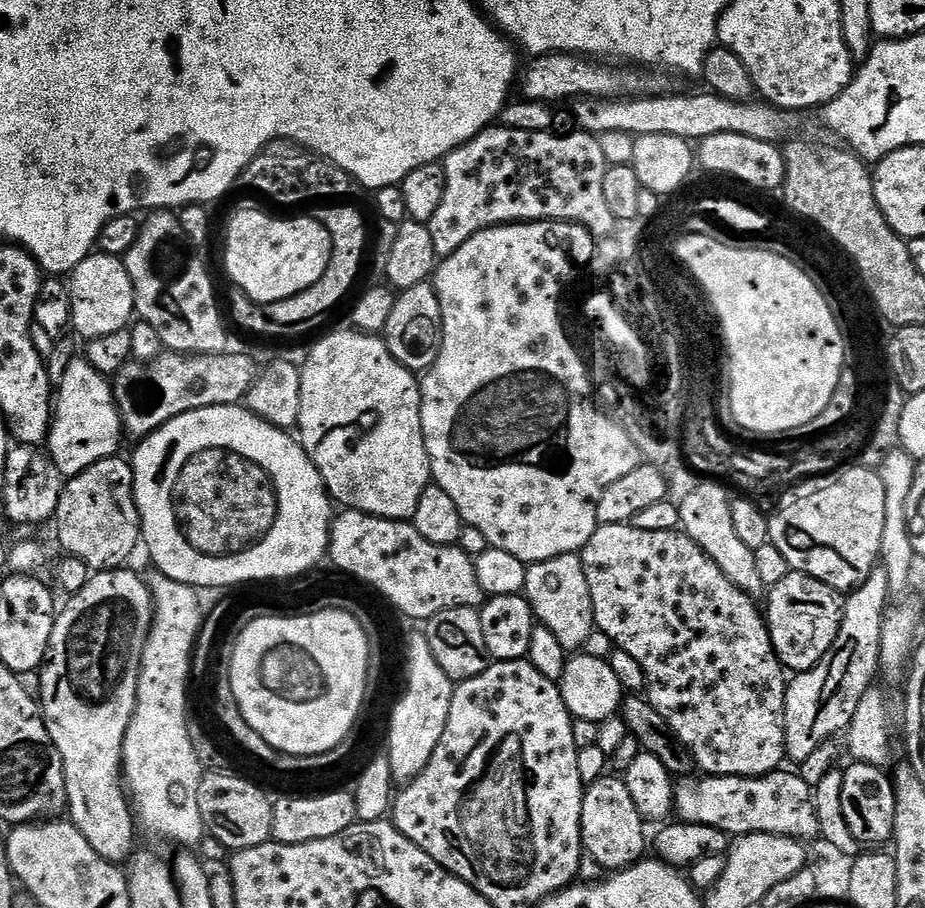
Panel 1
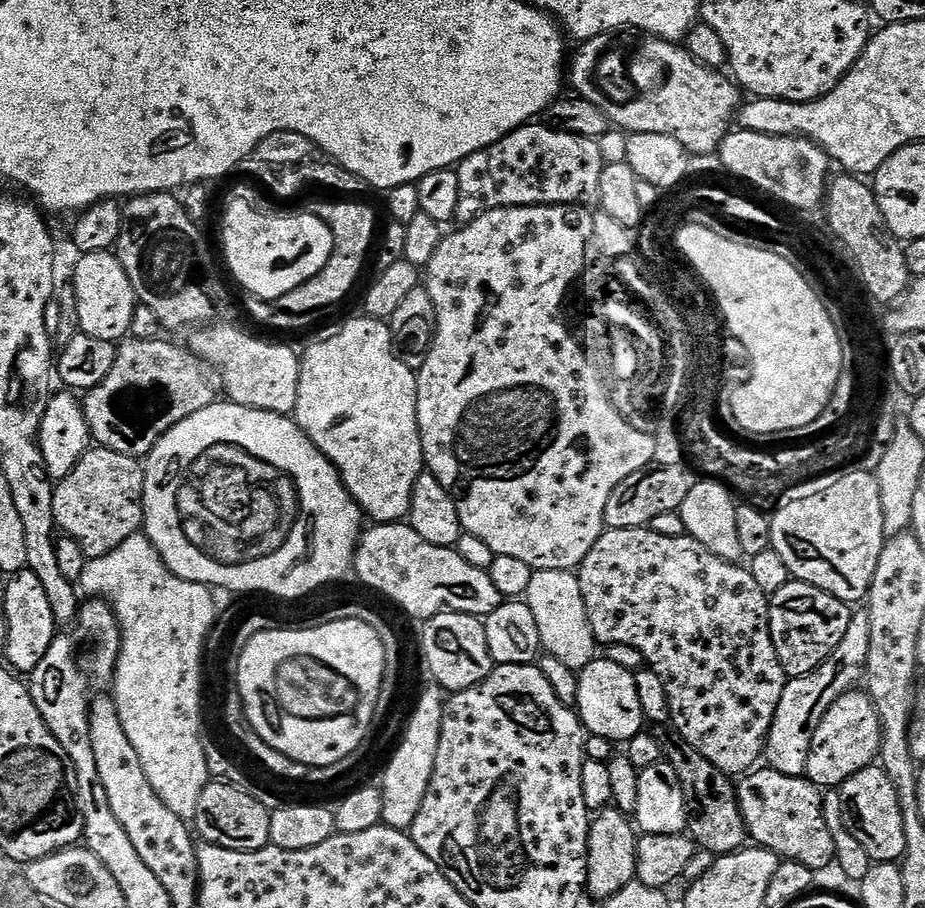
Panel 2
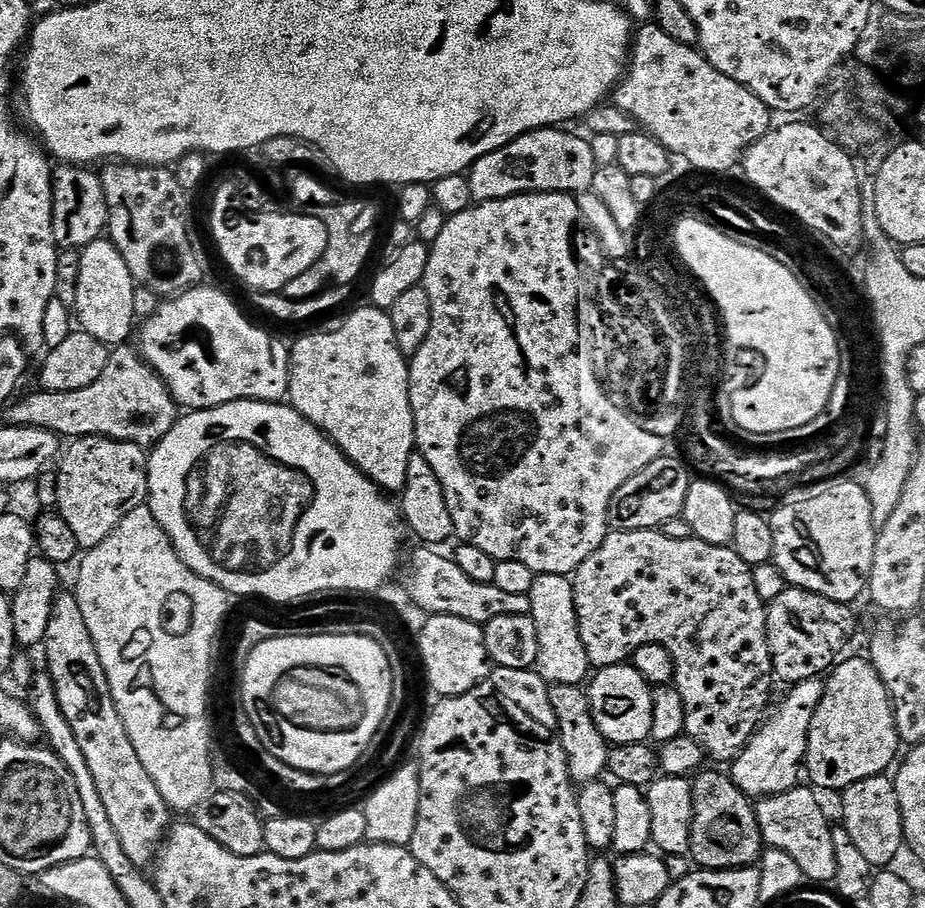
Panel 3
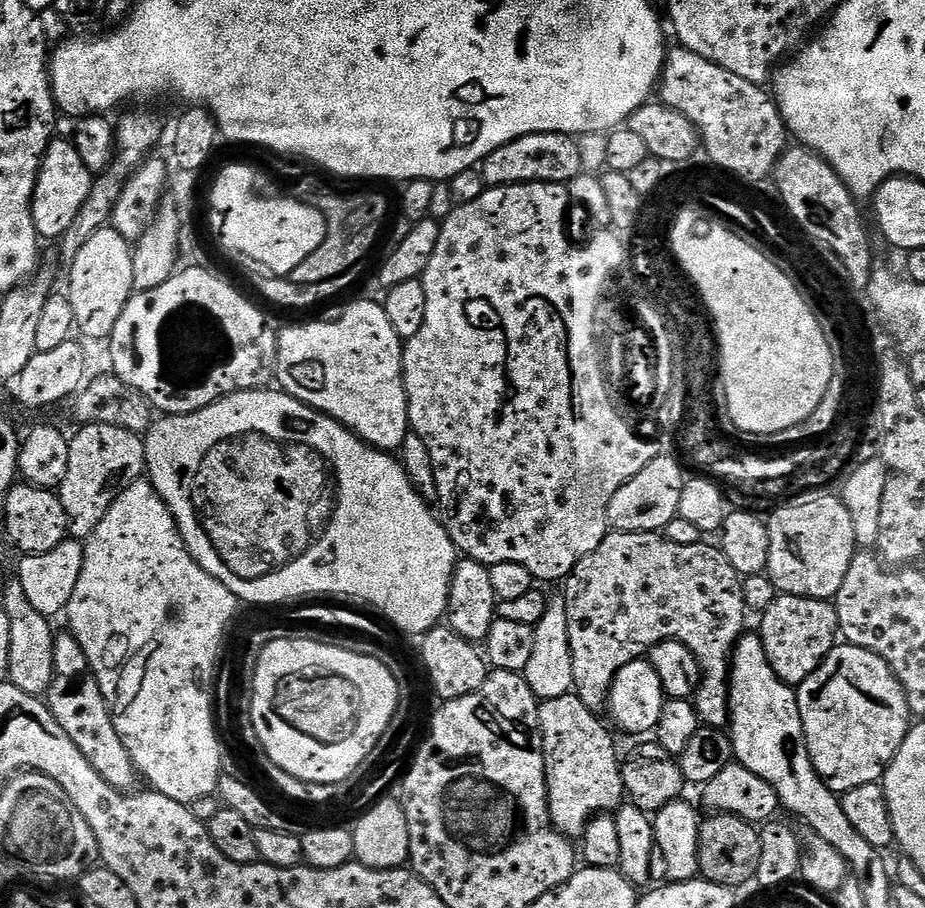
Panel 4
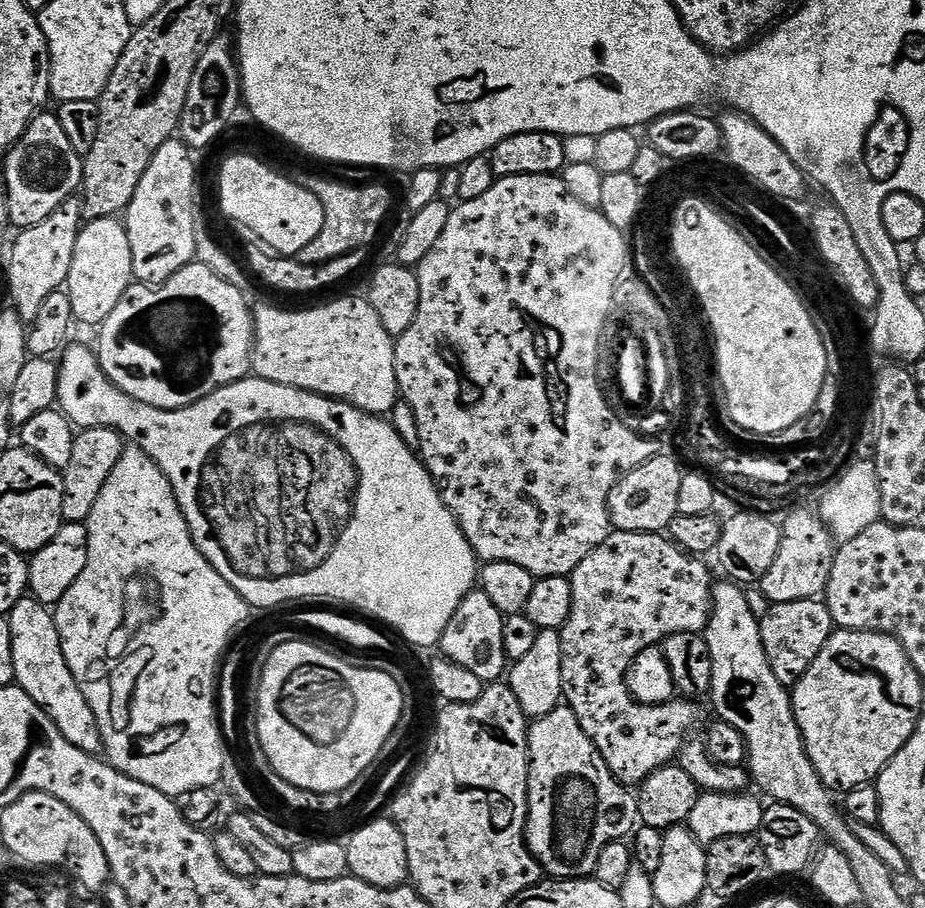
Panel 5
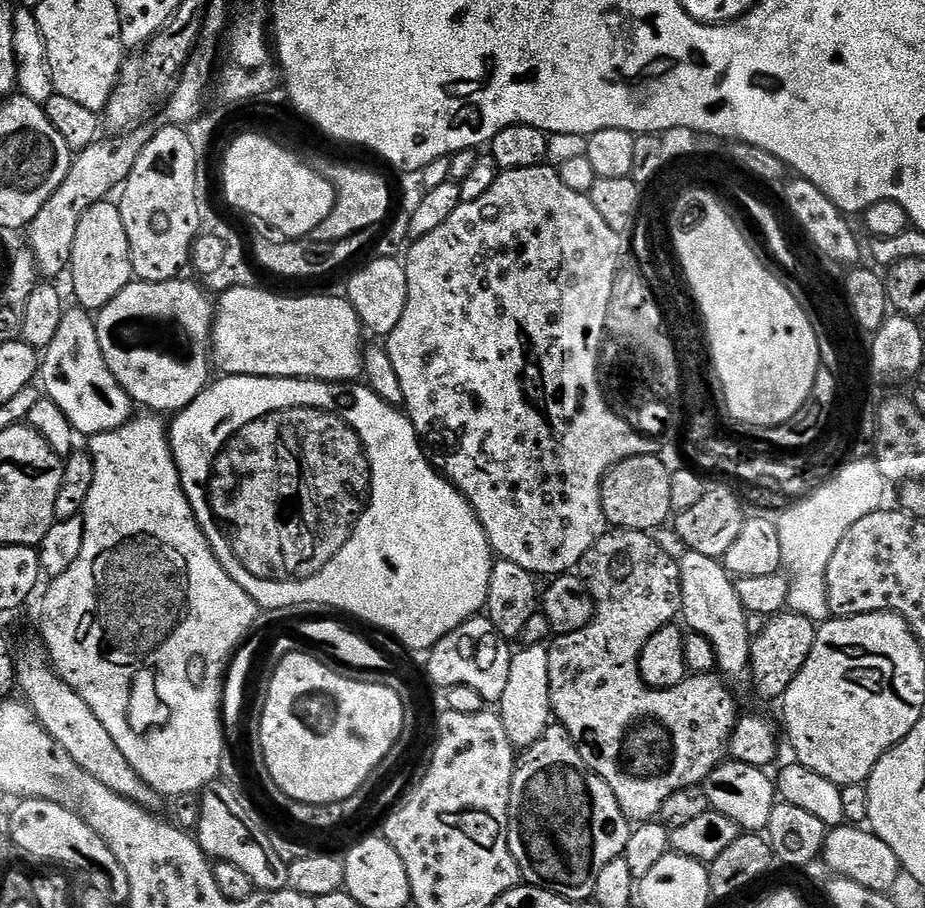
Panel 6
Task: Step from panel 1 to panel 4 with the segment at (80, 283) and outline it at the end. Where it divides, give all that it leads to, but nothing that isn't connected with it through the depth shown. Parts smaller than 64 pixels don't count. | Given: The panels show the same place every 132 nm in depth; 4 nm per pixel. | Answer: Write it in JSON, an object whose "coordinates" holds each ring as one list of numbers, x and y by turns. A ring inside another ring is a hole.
{"coordinates":[[109,226,98,230,94,238,88,239,78,258,74,258,67,269,66,295,70,298,70,306,74,306,74,318,81,337,89,336,90,339,101,342,111,337,118,318,122,318,126,302,134,295,132,250,133,245]]}

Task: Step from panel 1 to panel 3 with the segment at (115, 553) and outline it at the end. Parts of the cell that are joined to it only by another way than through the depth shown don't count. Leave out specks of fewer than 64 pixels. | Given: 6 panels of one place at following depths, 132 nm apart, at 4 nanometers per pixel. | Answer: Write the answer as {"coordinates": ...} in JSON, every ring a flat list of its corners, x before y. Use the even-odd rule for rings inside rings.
{"coordinates":[[82,436,69,444,58,460,55,511,78,538,80,549,87,550,106,542,118,522,148,500,149,453,139,444,105,436]]}

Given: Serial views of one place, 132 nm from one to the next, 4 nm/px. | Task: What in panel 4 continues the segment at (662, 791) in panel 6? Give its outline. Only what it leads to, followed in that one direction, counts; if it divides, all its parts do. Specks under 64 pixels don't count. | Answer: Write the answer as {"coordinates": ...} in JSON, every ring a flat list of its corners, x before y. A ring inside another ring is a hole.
{"coordinates":[[609,531,598,550,586,554,562,584,566,622,570,626,574,695,594,710,603,709,608,703,608,687,622,666,641,659,658,642,677,640,694,650,704,672,694,697,697,717,709,728,727,729,730,724,728,686,732,652,745,635,744,619,750,616,742,594,743,585,738,570,730,566,730,558,726,558,715,543,682,546,679,542,670,542,659,532]]}

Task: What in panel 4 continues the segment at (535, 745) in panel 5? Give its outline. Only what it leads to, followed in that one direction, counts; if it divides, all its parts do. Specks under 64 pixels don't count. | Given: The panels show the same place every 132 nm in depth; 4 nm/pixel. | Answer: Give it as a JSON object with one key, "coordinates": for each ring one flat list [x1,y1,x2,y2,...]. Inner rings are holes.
{"coordinates":[[574,694,562,698,550,698,540,701,540,729,544,739,544,765,546,766,546,786,548,787,548,809,552,827,569,838,583,837,586,826,601,814,615,813,625,803,624,779,620,773,621,757,616,757,616,748,612,745,609,725,599,720,597,713,582,698]]}

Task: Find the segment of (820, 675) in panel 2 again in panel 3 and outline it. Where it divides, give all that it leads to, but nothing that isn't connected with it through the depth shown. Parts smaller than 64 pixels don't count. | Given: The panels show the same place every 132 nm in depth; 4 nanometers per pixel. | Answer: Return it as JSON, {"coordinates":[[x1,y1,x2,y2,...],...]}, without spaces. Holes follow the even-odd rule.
{"coordinates":[[820,678,803,680,800,684,791,685,787,691,788,697,777,706,776,713,774,708,771,715,750,737,746,747,736,755,735,760,731,761,732,781,736,783,738,790,742,790,742,794,750,798,782,794,801,783,810,722,814,718,814,710,818,708,818,702,822,700,824,680]]}

